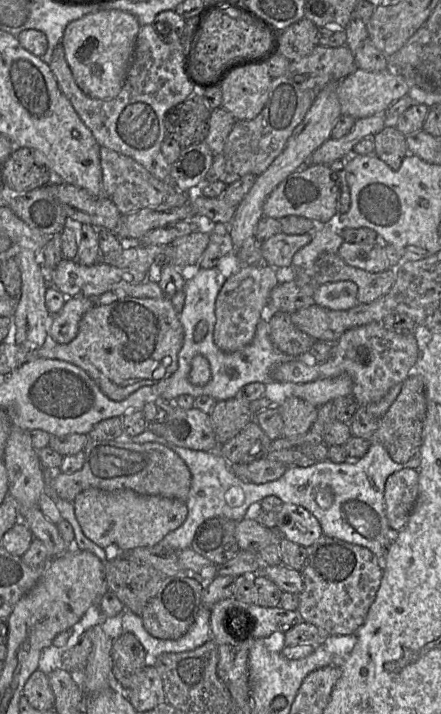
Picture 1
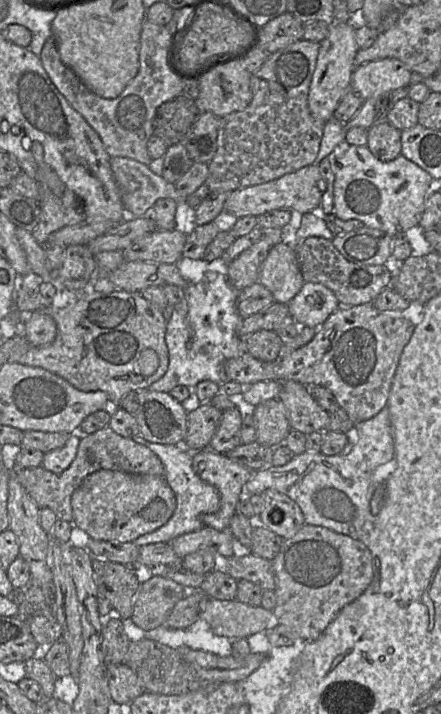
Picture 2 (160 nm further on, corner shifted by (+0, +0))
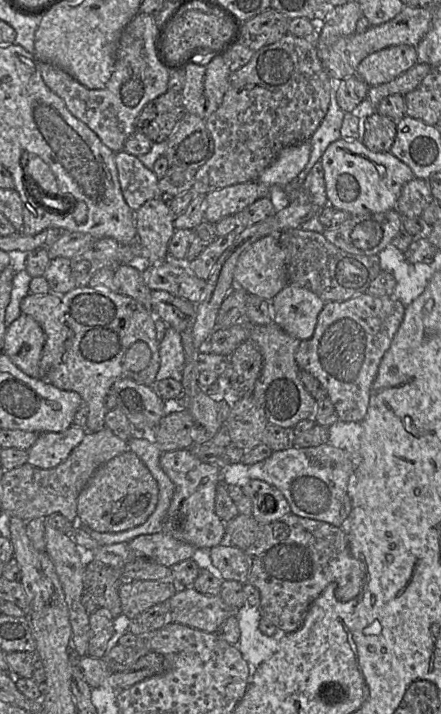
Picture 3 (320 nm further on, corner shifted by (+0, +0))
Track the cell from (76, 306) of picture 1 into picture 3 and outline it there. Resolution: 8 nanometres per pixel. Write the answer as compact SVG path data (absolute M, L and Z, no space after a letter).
M21 313L6 327L2 353L25 374L42 378L40 358L45 342L45 333L31 316Z

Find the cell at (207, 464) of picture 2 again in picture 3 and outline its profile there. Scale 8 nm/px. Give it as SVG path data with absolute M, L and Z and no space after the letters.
M189 449L163 452L160 466L174 485L174 493L163 518L161 532L197 549L210 549L219 545L226 530L226 523L215 513L216 487L222 481L222 468L200 461Z

